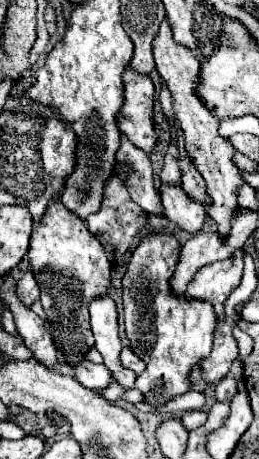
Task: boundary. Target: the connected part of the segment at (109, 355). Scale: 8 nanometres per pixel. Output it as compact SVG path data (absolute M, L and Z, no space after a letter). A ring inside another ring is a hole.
M105 294L97 296L89 304L91 314L91 330L95 334L95 348L103 356L103 364L113 374L113 380L123 388L129 390L135 384L135 372L127 370L119 362L121 352L121 338L119 338L119 326L117 326L117 308L115 302Z

